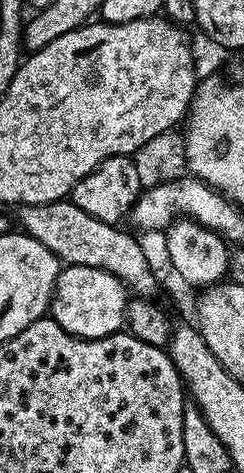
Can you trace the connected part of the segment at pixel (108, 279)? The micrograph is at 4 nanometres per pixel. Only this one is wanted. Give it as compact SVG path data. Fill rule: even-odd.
M65 266L53 289L51 317L76 338L102 338L118 333L125 326L127 291L111 272L86 266Z

